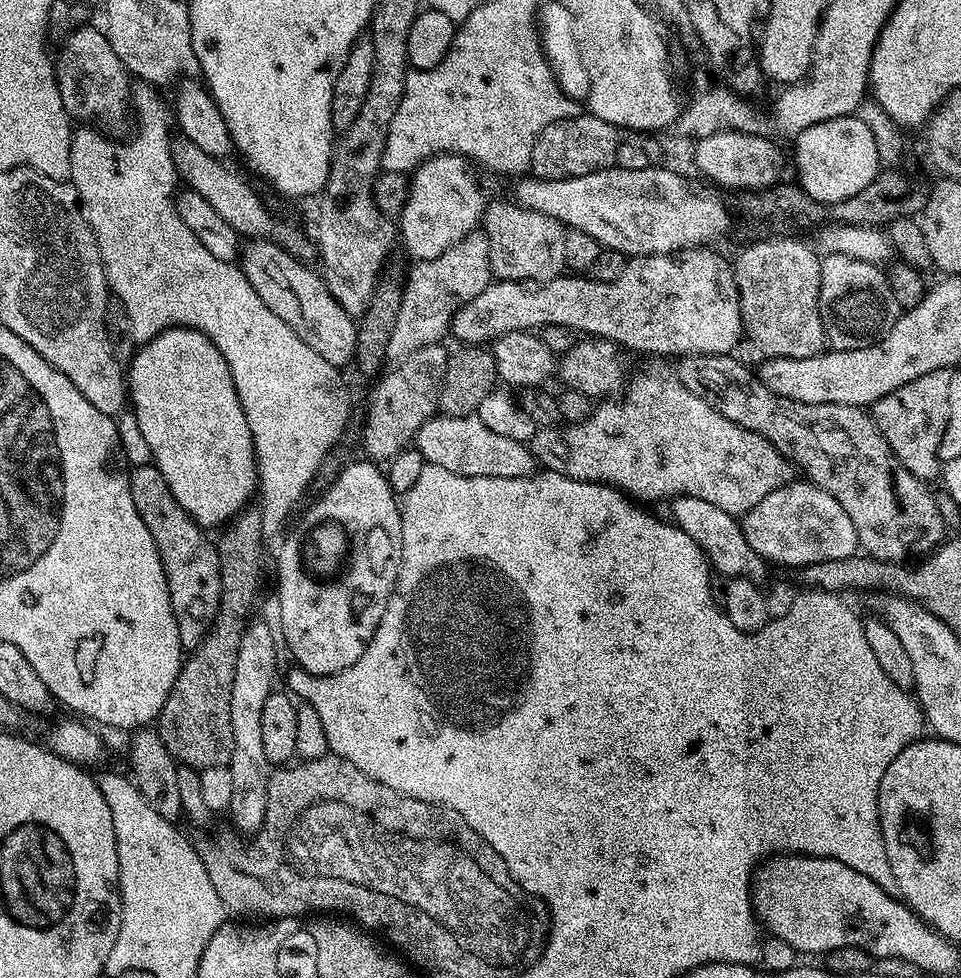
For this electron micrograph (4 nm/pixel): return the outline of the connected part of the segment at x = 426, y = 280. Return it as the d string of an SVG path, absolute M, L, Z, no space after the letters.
M483 231L471 232L466 238L454 242L442 254L429 260L421 260L411 265L412 273L407 273L403 281L404 293L402 294L402 306L398 306L398 322L394 322L394 334L390 334L390 346L386 346L387 359L392 362L404 360L414 350L422 350L422 346L439 344L449 335L454 314L466 302L478 298L482 290L486 290L488 284L493 283L492 267L490 266L490 254L488 253L488 238Z

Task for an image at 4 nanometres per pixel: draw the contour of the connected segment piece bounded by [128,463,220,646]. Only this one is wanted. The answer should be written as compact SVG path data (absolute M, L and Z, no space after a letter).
M155 464L135 465L128 472L128 485L130 498L134 498L134 506L142 522L146 522L154 546L158 546L158 558L162 558L180 643L195 646L207 636L220 605L220 559L213 537L208 537L211 535L195 518L178 506L178 498L170 494L170 486L166 486L166 478L162 478Z

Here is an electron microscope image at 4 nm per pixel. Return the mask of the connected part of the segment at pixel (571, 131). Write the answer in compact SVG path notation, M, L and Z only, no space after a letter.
M591 114L556 120L538 134L534 142L531 175L539 180L565 180L585 176L616 164L616 151L622 143L621 133L610 122Z

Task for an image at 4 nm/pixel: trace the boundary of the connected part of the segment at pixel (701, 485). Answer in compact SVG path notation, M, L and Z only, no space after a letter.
M652 362L645 372L640 372L636 377L627 381L626 387L623 389L622 397L624 401L621 404L615 404L615 399L608 398L589 411L585 420L578 420L567 425L565 432L559 430L537 430L532 436L530 447L532 455L537 461L544 463L543 467L550 472L557 472L563 476L568 476L572 480L591 480L593 484L608 484L612 488L619 488L621 492L629 497L635 498L637 501L644 500L664 500L675 498L677 496L689 496L690 498L706 498L706 502L718 506L719 509L728 511L735 518L743 517L745 512L749 512L754 506L758 506L758 502L762 502L762 498L766 498L766 494L770 494L774 490L778 490L782 486L792 483L794 479L794 466L784 455L777 450L770 441L762 438L762 434L754 434L754 430L746 430L742 426L738 426L734 422L730 422L730 418L722 418L722 414L718 414L718 410L714 410L710 406L706 406L706 402L702 402L702 398L698 398L698 394L690 394L690 390L686 390L686 386L682 386L682 382L677 378L675 371L671 367L667 368L667 363Z

